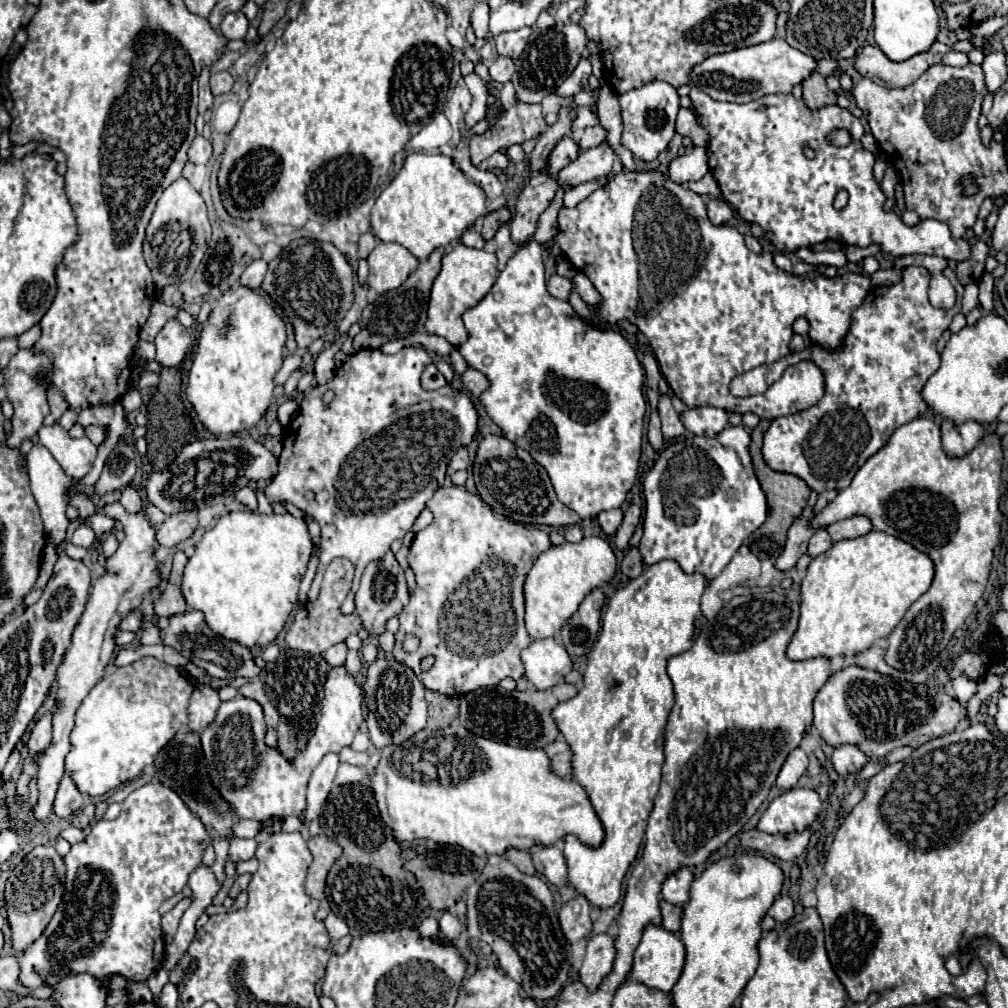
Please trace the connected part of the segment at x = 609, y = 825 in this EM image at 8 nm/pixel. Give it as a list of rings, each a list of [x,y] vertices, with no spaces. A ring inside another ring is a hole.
[[[661,560],[645,566],[643,574],[619,588],[607,604],[603,628],[595,648],[589,652],[585,684],[579,694],[561,702],[553,710],[553,718],[573,752],[573,776],[587,790],[589,800],[605,828],[605,840],[599,848],[587,848],[575,836],[565,838],[565,858],[569,868],[569,884],[599,908],[609,908],[621,898],[621,884],[631,862],[637,858],[643,842],[653,798],[659,790],[663,772],[663,740],[667,716],[675,704],[673,684],[667,676],[667,660],[691,648],[697,630],[705,618],[701,613],[701,596],[707,590],[707,578],[699,572],[685,574],[675,560]]]

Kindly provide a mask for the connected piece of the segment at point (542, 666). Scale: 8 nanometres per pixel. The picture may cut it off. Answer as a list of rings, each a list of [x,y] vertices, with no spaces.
[[[555,638],[533,640],[531,646],[521,652],[521,660],[525,664],[525,678],[537,690],[553,688],[573,670],[567,650]]]

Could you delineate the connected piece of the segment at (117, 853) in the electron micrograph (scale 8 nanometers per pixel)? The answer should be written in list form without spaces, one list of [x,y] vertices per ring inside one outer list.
[[[159,780],[131,792],[115,820],[99,820],[87,834],[87,840],[71,846],[65,856],[67,882],[63,900],[41,938],[23,952],[19,960],[19,982],[27,988],[37,988],[43,986],[47,974],[67,976],[73,972],[89,972],[95,978],[113,974],[149,978],[161,968],[165,952],[161,914],[157,910],[167,898],[187,886],[187,880],[191,872],[199,868],[207,846],[211,846],[211,836],[205,824],[191,808],[187,808],[187,804],[183,804],[177,792],[171,792],[171,788],[159,784]]]

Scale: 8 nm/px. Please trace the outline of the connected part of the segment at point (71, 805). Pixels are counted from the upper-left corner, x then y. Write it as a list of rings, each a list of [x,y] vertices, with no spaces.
[[[67,772],[63,776],[63,780],[59,782],[59,790],[57,790],[57,798],[53,802],[53,812],[57,816],[71,816],[75,814],[79,808],[83,806],[83,794],[79,792],[79,788],[75,788],[75,782],[71,780],[71,774]]]

